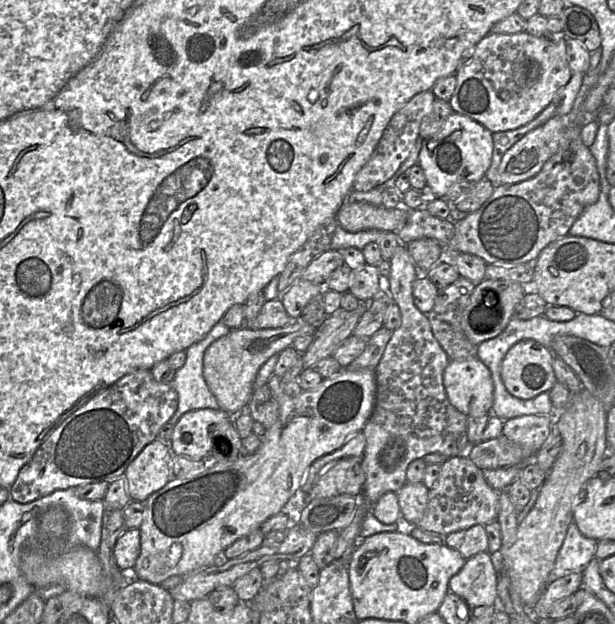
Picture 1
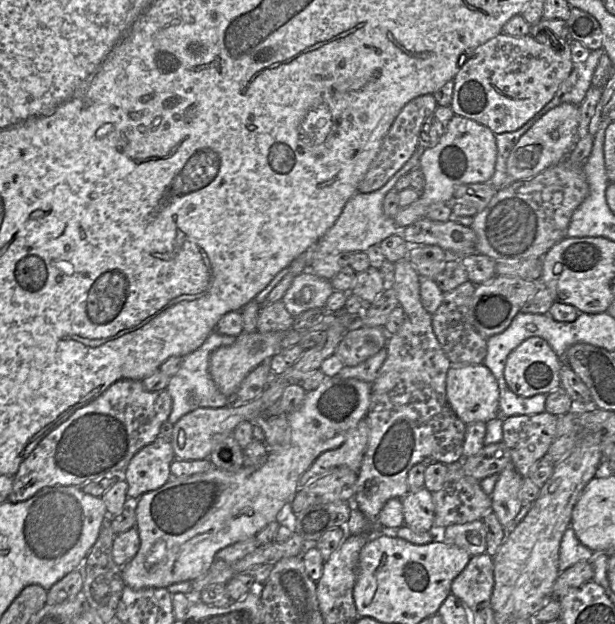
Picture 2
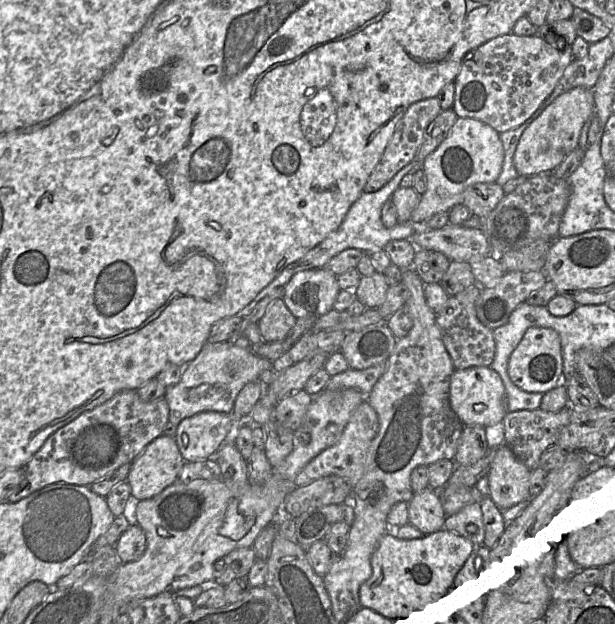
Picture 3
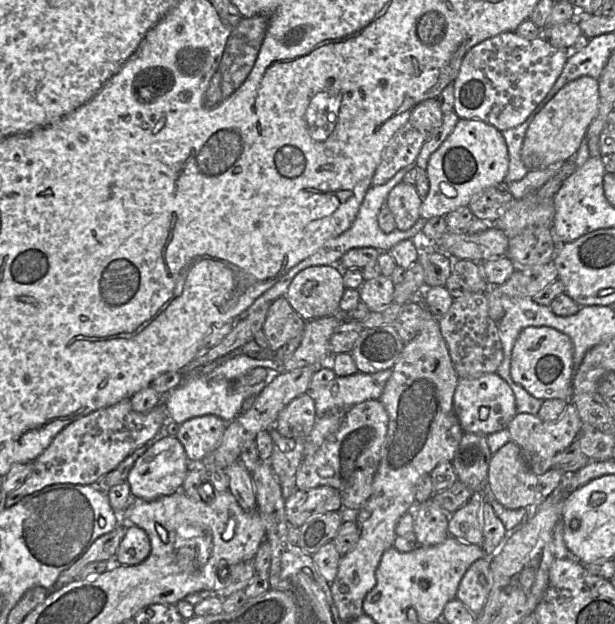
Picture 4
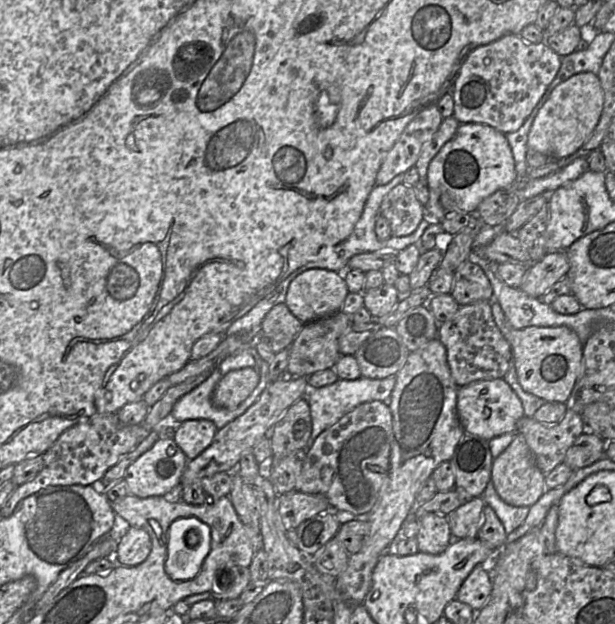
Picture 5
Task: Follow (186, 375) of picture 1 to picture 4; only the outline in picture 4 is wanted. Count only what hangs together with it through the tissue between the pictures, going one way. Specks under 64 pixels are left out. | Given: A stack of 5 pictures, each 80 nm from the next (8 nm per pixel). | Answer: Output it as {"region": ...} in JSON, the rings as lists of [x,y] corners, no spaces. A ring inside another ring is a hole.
{"region":[[[238,355],[207,374],[193,377],[182,376],[181,383],[163,396],[161,403],[166,408],[168,418],[180,425],[191,418],[210,414],[229,423],[241,413],[243,402],[249,397],[256,397],[267,385],[267,381],[263,380],[251,387],[232,389],[232,381],[257,367],[266,368],[271,373],[282,371],[282,367],[276,367],[273,359],[254,359],[248,355]]]}

